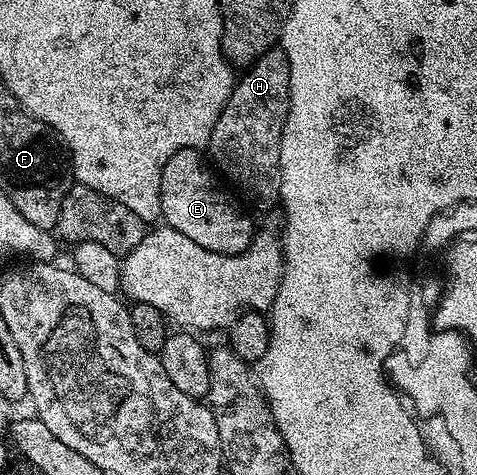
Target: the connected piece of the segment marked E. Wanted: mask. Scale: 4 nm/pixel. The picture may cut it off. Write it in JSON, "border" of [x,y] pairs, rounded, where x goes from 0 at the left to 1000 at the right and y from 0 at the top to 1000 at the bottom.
{"border":[[[390,314],[371,318],[352,335],[338,368],[333,446],[348,480],[369,482],[379,495],[388,495],[388,503],[413,512],[413,520],[421,520],[432,533],[461,541],[495,541],[526,516],[526,503],[539,488],[537,476],[526,476],[524,461],[493,434],[491,419],[459,392],[461,375],[447,362],[430,331],[426,341],[423,328],[428,331],[428,324],[415,314]]]}

